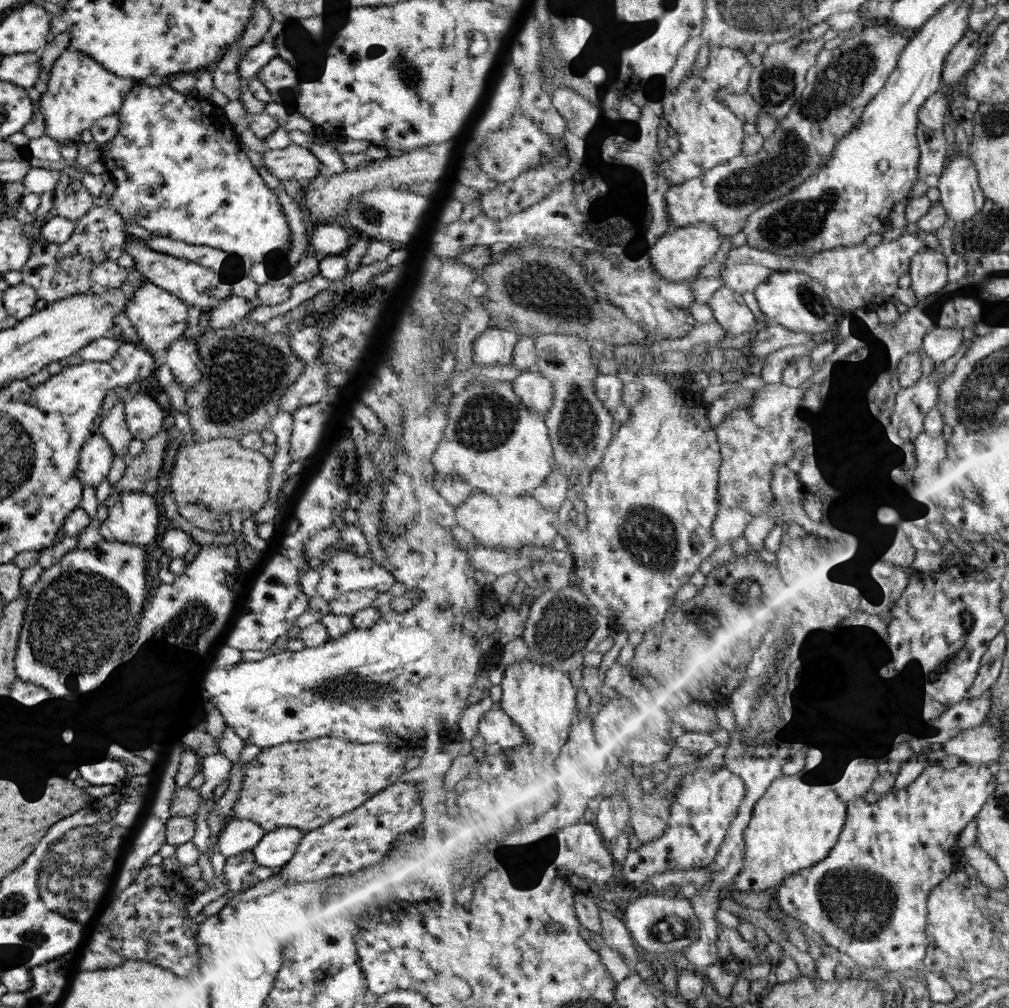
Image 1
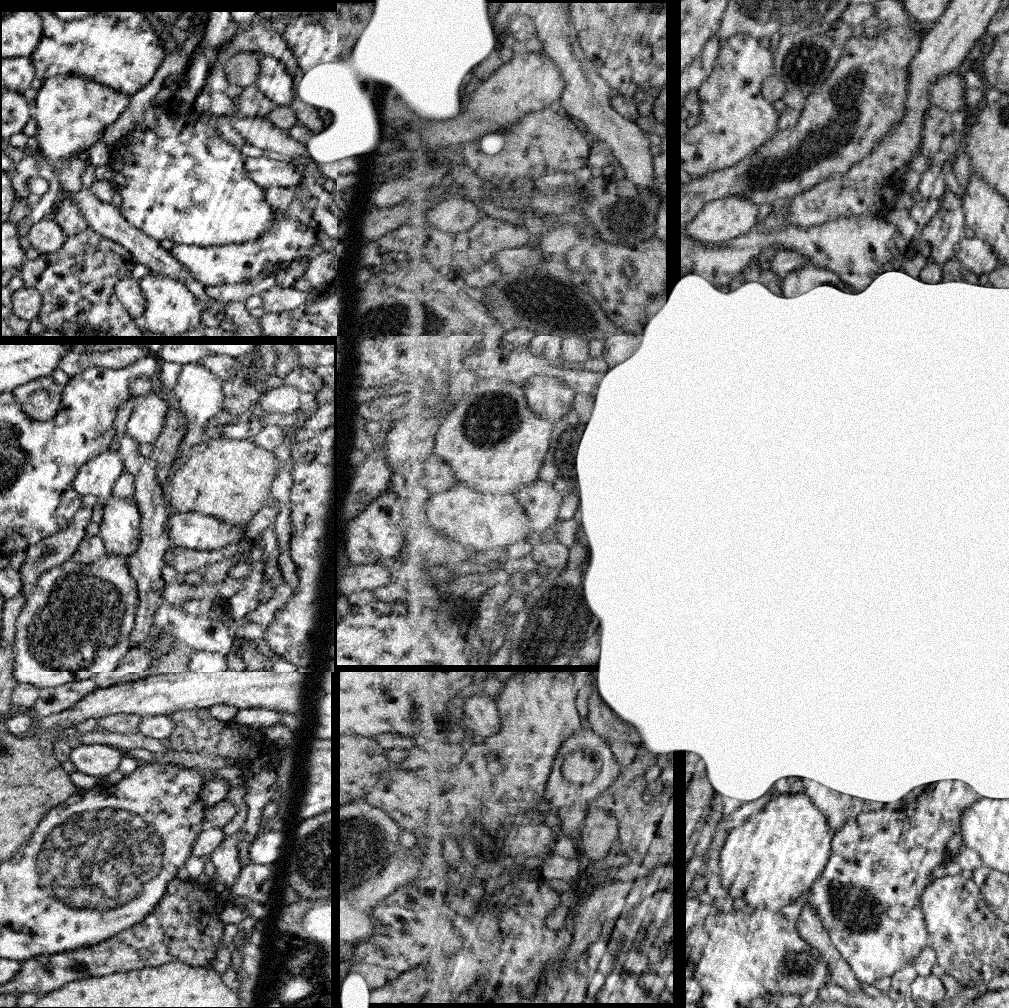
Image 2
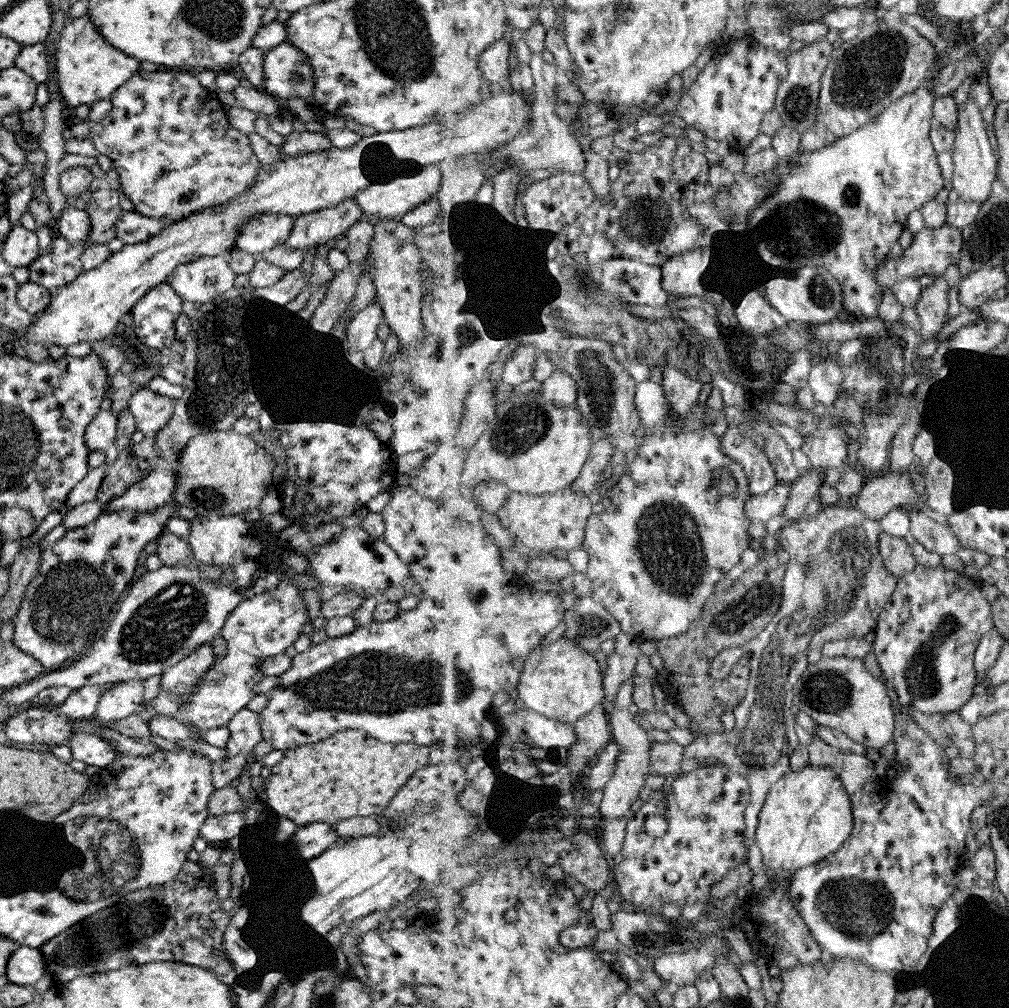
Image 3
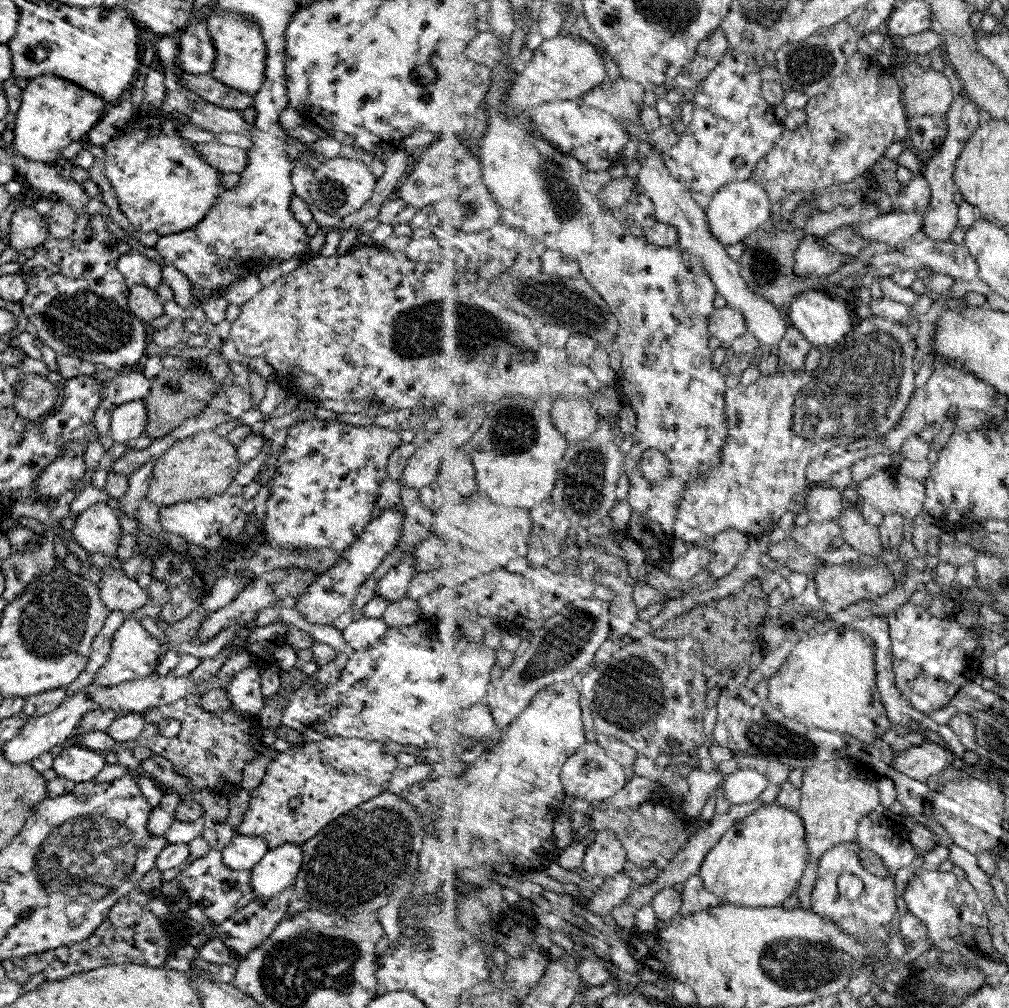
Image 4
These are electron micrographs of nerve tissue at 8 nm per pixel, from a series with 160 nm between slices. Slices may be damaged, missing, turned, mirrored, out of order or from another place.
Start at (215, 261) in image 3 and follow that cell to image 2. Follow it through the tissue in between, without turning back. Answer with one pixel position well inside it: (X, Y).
(101, 217)

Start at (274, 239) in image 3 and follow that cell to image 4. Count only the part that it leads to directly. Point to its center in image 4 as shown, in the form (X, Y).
(162, 187)

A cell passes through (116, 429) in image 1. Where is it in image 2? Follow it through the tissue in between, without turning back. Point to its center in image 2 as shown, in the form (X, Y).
(145, 564)

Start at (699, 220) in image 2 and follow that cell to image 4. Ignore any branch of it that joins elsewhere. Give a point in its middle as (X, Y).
(736, 211)

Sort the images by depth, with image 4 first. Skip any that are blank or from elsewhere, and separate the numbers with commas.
4, 2, 1, 3

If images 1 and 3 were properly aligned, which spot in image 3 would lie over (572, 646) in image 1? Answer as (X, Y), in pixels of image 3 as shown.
(591, 645)

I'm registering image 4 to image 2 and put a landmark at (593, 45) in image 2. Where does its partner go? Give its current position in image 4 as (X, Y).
(610, 44)

